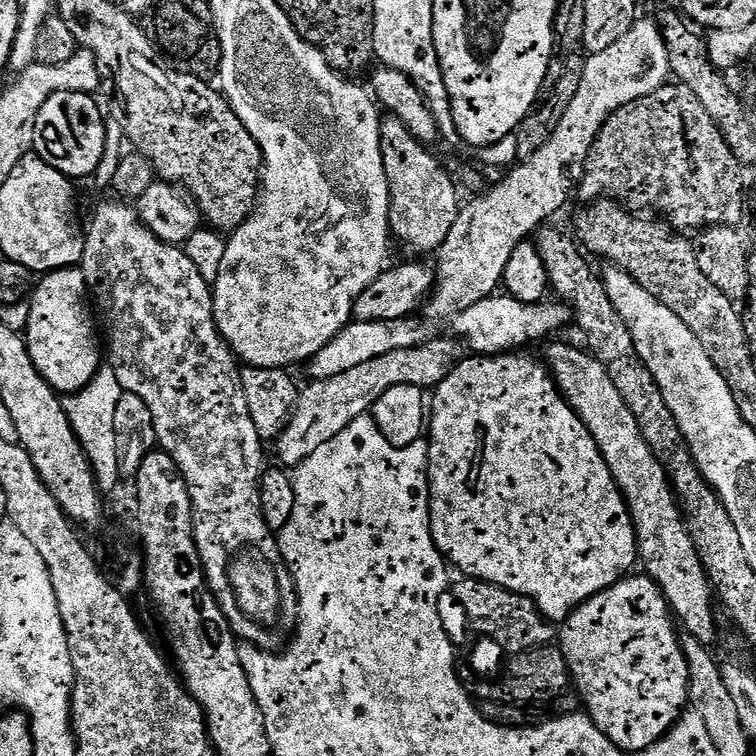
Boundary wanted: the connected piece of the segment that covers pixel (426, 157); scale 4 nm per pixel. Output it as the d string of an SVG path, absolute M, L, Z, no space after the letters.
M389 115L380 121L380 145L382 146L382 166L386 166L386 178L390 190L390 210L388 211L388 226L390 236L408 252L413 252L413 257L428 258L439 253L441 246L446 242L446 234L454 230L454 222L458 218L462 207L462 200L456 197L456 184L452 181L447 170L440 165L438 157L432 153L433 149L424 144L397 116Z

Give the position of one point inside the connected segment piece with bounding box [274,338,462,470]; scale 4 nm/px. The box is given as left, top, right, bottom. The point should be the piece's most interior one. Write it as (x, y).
(325, 409)

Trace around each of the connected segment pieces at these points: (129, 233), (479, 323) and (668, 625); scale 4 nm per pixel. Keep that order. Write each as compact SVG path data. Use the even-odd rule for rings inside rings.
M112 198L112 201L109 204L100 204L96 208L96 213L92 216L92 225L87 225L86 228L86 235L84 238L84 257L81 258L79 262L79 267L83 268L84 270L84 277L86 278L86 282L88 283L88 287L90 289L90 296L91 299L94 301L95 307L98 309L100 307L100 312L104 315L104 324L108 327L108 340L106 336L106 352L112 355L112 360L110 360L110 366L114 370L114 374L118 378L118 382L120 383L121 389L125 393L130 395L137 395L138 398L142 400L149 407L150 414L153 416L153 424L154 430L157 432L157 445L163 451L167 452L170 458L174 458L174 462L178 466L178 470L182 474L182 478L186 482L186 486L188 487L188 493L190 494L190 502L192 503L192 533L194 534L194 538L196 539L196 549L198 550L198 554L200 555L200 561L202 562L202 566L204 567L204 579L208 582L208 589L214 594L214 598L220 603L220 609L222 610L222 614L228 620L228 626L231 628L232 633L235 634L244 644L252 644L255 648L262 648L265 652L276 652L277 650L283 649L285 645L291 641L295 631L296 626L298 623L298 613L300 611L300 597L296 594L296 583L294 582L294 578L290 574L290 570L288 569L287 564L284 563L284 559L282 558L282 554L280 553L280 545L278 543L277 537L271 532L268 527L266 526L266 522L264 521L264 515L262 514L262 506L260 505L260 477L262 475L262 467L260 468L260 463L264 460L264 452L260 447L262 447L262 441L260 439L260 435L258 434L258 430L254 430L254 418L250 418L250 406L246 406L246 394L242 390L242 386L240 385L240 374L241 369L238 367L238 361L235 356L232 355L231 348L228 347L228 343L223 340L220 336L220 331L218 330L218 326L216 325L216 319L214 318L214 310L212 309L212 289L204 281L202 278L202 274L198 274L198 266L194 266L194 262L190 262L190 258L185 254L183 247L174 245L174 244L167 244L166 242L162 242L152 233L151 230L144 226L144 223L140 221L140 213L137 211L135 207L131 203L128 202L121 202L119 199Z
M493 294L482 302L470 306L468 310L462 310L458 315L453 316L450 327L457 332L455 335L465 345L468 343L476 351L473 353L481 357L508 354L513 350L523 349L520 347L527 340L540 340L543 336L548 336L551 332L556 332L559 328L570 324L574 316L573 309L563 302L548 303L524 304L507 294Z
M647 574L636 575L629 575L614 586L602 590L597 596L591 596L586 603L580 604L571 612L567 620L563 621L561 628L564 629L561 632L559 629L558 632L558 647L566 658L571 683L574 685L575 691L579 692L582 697L586 715L596 723L598 730L602 730L602 734L606 734L606 738L610 738L610 742L615 748L621 748L626 754L639 754L650 745L656 744L663 736L667 736L688 704L688 663L684 657L684 651L680 648L680 636L677 625L674 623L674 617L659 586Z

